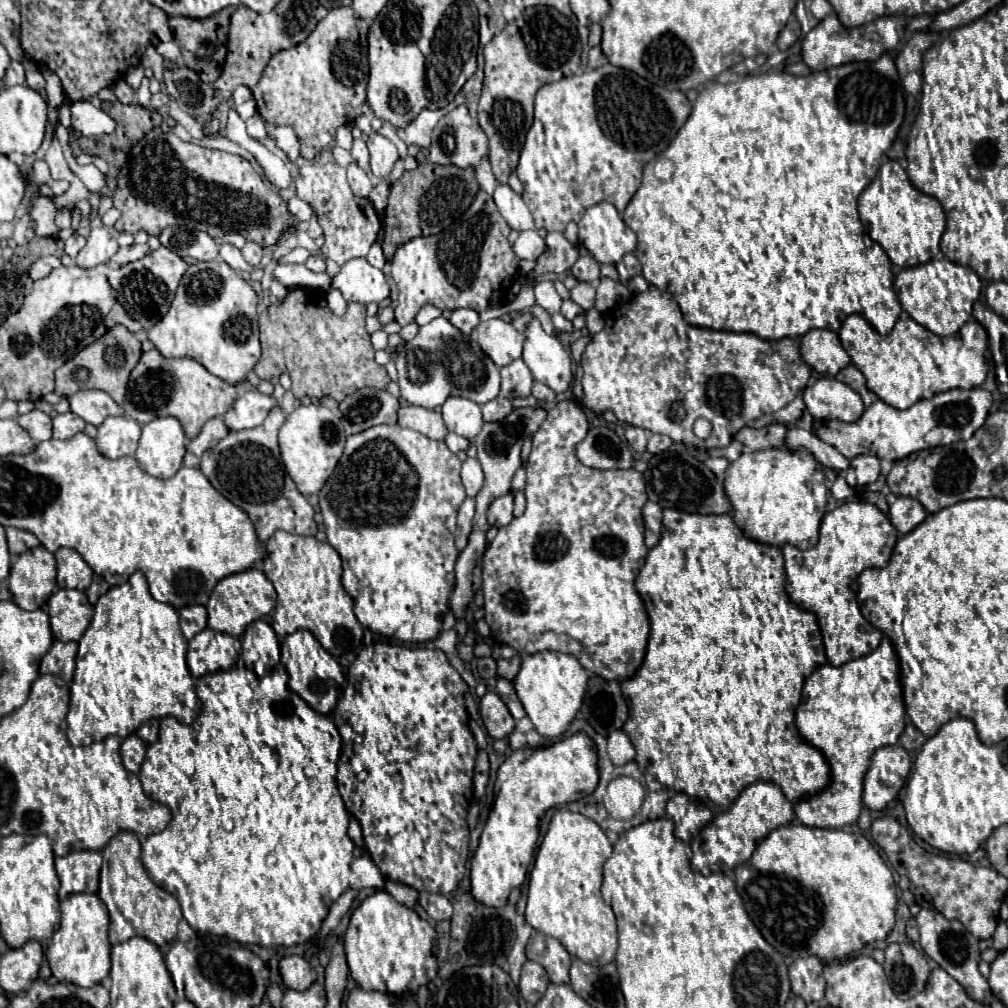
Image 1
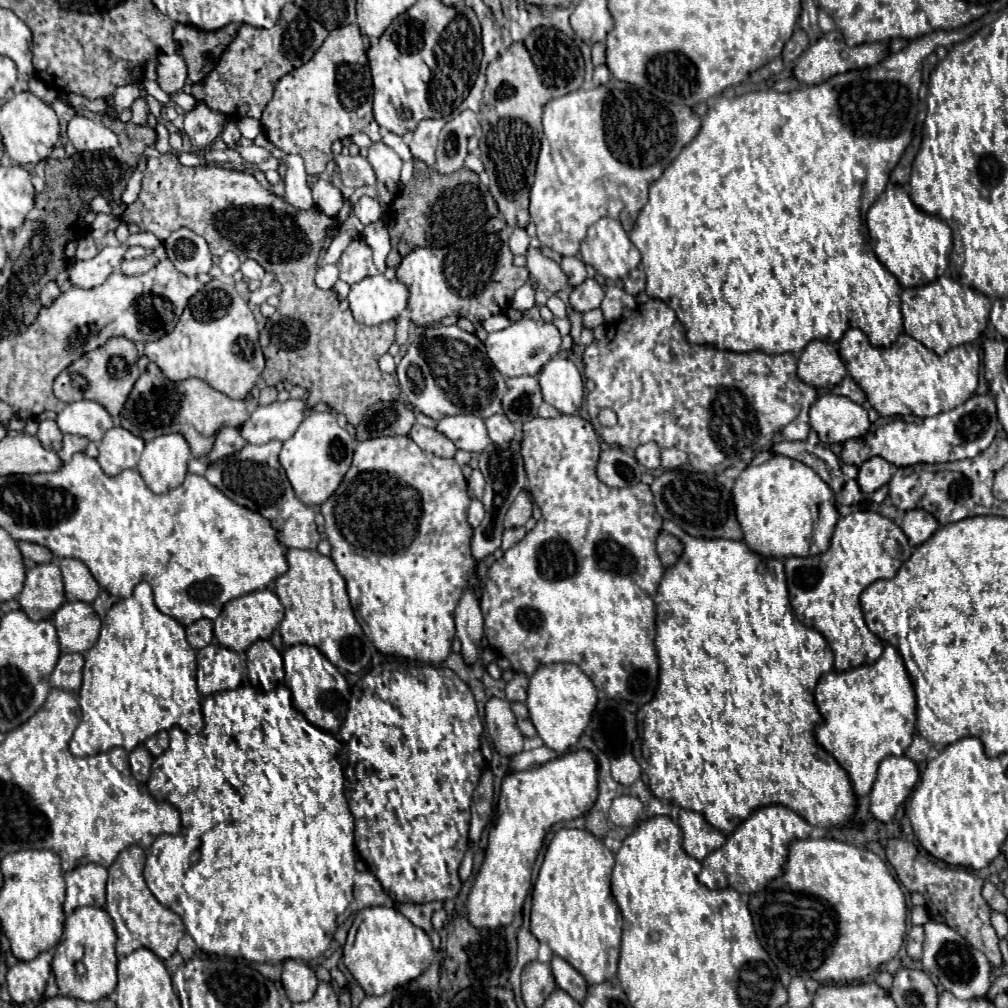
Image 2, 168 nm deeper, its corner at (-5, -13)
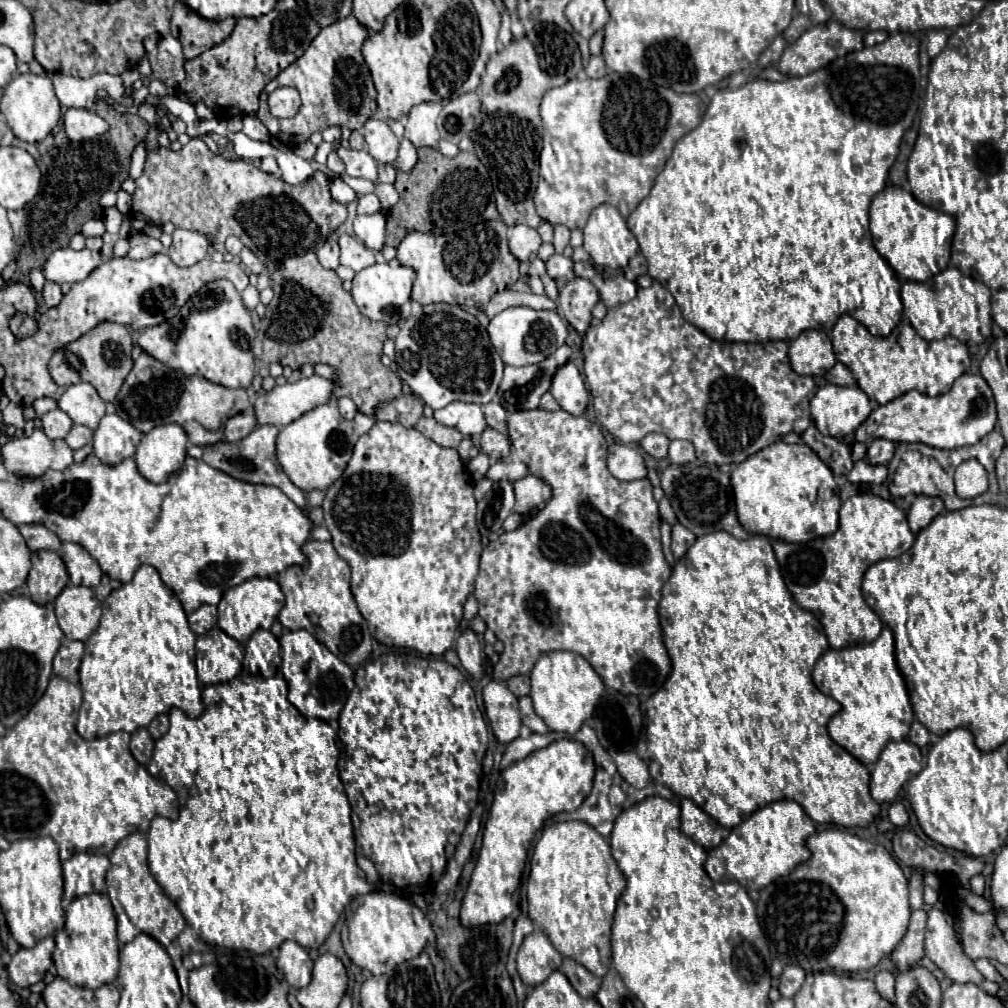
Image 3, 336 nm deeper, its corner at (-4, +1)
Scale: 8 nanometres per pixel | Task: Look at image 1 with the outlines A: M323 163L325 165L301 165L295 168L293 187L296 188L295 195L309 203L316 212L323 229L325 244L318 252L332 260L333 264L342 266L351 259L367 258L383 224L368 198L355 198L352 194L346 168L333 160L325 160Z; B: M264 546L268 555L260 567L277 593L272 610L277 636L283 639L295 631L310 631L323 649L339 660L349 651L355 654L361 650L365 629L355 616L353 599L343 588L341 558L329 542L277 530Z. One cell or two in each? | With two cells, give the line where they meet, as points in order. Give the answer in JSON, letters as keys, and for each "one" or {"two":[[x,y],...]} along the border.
{"A":"one","B":"one"}

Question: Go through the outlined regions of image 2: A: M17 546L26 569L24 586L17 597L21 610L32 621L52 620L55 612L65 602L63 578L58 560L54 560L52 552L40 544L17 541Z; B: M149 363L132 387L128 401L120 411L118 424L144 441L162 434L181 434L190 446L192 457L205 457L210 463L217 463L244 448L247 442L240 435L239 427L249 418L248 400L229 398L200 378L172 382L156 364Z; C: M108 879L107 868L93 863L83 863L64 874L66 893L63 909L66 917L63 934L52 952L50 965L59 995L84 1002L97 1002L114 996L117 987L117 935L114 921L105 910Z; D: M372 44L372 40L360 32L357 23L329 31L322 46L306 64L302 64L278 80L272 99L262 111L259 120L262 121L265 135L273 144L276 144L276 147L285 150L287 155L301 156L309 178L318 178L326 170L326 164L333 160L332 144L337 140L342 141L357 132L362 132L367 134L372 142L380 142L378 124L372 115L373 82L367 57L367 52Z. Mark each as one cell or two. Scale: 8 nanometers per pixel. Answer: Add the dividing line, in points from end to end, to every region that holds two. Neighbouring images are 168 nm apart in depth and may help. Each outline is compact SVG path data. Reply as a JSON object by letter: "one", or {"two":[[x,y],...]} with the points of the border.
{"A":{"two":[[53,560],[36,563],[26,570]]},"B":{"two":[[238,428],[234,426],[223,427],[214,436],[213,444],[205,457]]},"C":{"two":[[104,908],[97,905],[80,905],[66,916]]},"D":"one"}

